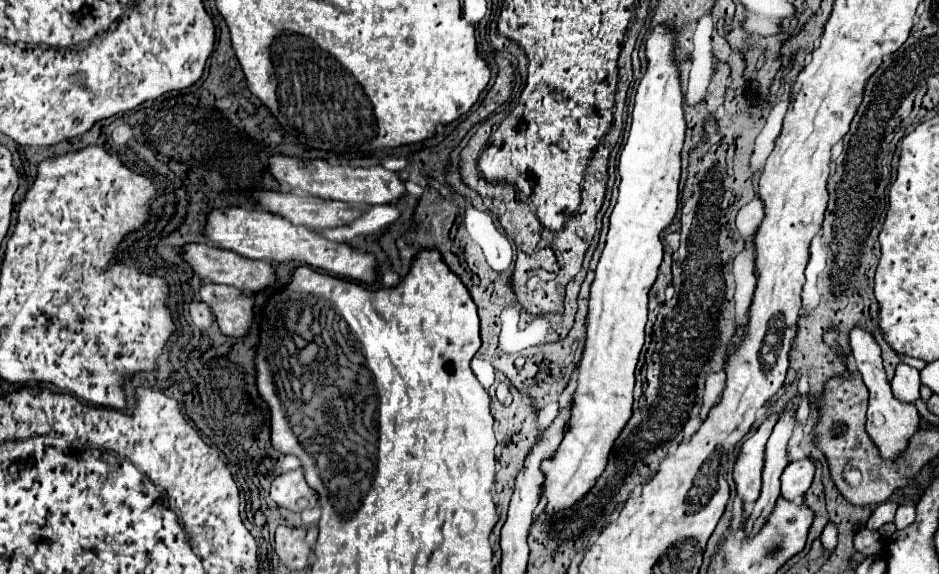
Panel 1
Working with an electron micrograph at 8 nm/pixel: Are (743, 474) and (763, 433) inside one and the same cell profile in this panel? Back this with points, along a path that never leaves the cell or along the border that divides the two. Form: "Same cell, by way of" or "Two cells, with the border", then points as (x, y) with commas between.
Same cell, by way of (754, 454)

